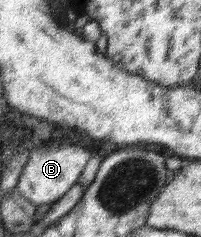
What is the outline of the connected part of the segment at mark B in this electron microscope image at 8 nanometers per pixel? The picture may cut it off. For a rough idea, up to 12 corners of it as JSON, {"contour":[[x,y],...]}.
{"contour":[[56,140],[33,149],[16,189],[54,204],[94,153]]}

